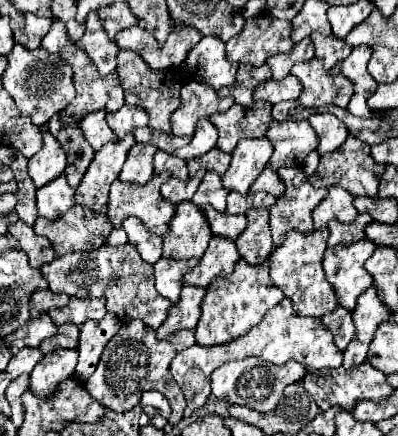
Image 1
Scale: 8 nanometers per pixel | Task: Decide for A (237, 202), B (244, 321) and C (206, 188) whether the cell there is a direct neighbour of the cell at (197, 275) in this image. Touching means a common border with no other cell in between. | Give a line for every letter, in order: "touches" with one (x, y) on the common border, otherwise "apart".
A: apart
B: touches (224, 276)
C: apart

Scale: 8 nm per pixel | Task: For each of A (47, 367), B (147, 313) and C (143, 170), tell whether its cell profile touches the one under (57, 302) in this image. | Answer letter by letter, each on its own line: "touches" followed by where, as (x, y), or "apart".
A: apart
B: touches (58, 294)
C: apart

